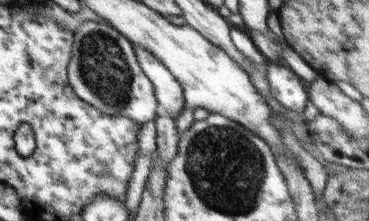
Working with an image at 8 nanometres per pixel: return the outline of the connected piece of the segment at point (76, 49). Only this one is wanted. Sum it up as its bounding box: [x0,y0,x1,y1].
[67,20,157,122]

